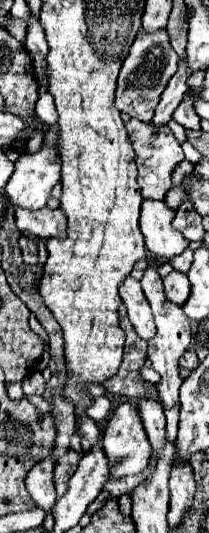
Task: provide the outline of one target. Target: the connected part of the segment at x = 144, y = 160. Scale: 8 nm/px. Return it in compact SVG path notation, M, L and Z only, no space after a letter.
M132 118L126 124L126 128L128 128L128 138L132 142L132 148L136 152L134 164L138 166L138 184L142 188L142 198L162 200L172 186L174 168L184 160L184 152L180 148L180 142L174 138L174 134L168 126L158 128L158 132L154 132L154 124L138 122Z

